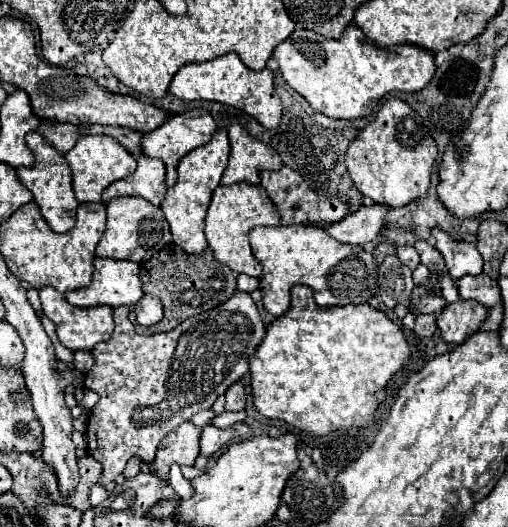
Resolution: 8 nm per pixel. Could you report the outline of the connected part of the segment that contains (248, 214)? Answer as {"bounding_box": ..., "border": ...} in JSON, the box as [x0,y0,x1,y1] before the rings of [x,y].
{"bounding_box":[205,185,281,277],"border":[[[219,185],[213,191],[211,205],[205,217],[205,235],[217,261],[229,265],[237,273],[259,277],[263,269],[261,263],[251,253],[249,231],[257,225],[279,225],[279,223],[281,223],[279,209],[273,205],[265,189],[261,189],[259,185],[229,185],[229,187]]]}

